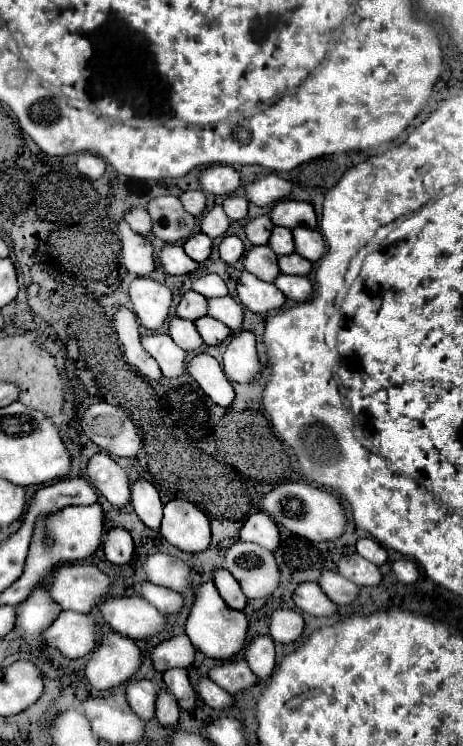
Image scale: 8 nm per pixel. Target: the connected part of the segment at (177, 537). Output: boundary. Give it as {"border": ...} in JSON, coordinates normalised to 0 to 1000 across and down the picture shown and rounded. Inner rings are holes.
{"border":[[[387,668],[356,676],[343,713],[365,729],[395,740],[438,740],[456,727],[451,694],[421,676]]]}

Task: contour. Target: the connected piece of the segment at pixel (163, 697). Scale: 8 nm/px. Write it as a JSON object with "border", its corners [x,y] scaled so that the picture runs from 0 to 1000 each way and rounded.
{"border":[[[356,925],[343,928],[335,960],[339,960],[343,971],[348,971],[352,976],[361,976],[361,979],[374,979],[374,976],[387,971],[387,944],[382,944],[382,938],[378,938],[365,928],[356,928]]]}

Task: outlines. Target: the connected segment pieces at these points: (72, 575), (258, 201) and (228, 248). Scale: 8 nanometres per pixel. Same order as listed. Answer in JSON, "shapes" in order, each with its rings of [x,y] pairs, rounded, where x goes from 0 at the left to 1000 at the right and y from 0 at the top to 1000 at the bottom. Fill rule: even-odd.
{"shapes":[[[[136,756],[119,764],[110,780],[110,799],[136,818],[197,820],[231,794],[244,777],[201,756]]],[[[577,233],[555,244],[538,247],[529,255],[533,255],[538,271],[546,271],[551,276],[585,276],[585,273],[598,273],[603,268],[624,265],[633,249],[629,244],[603,239],[598,233]]],[[[486,316],[482,324],[473,327],[477,349],[486,349],[490,354],[508,354],[525,343],[525,338],[529,338],[529,330],[512,316]]]]}

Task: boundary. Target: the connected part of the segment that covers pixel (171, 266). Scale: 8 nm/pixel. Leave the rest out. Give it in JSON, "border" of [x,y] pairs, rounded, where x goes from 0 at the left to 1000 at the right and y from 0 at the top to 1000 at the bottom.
{"border":[[[356,330],[348,335],[348,357],[356,359],[361,367],[374,370],[395,370],[395,367],[413,367],[430,354],[421,349],[413,349],[391,330]]]}

